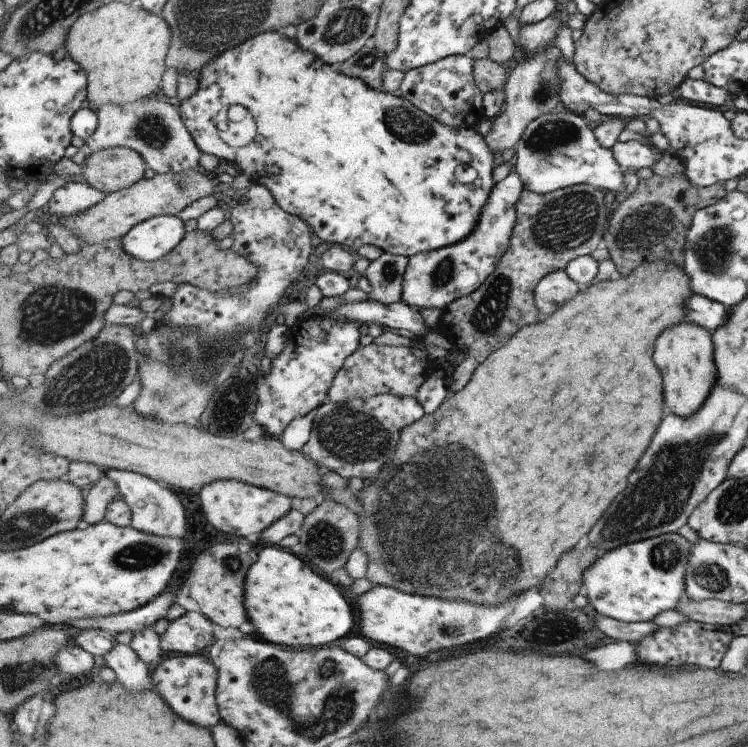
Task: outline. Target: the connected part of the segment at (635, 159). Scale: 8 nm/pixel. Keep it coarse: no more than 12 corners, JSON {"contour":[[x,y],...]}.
{"contour":[[618,142],[623,169],[650,168],[664,155],[652,143]]}

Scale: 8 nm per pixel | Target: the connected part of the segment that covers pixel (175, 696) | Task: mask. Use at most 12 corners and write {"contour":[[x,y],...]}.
{"contour":[[167,656],[158,692],[199,727],[222,720],[220,670],[207,656]]}

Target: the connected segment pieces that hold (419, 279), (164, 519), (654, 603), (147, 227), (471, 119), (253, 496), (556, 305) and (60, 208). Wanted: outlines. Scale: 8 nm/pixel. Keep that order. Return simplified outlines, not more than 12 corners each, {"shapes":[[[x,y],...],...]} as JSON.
{"shapes":[[[518,172],[491,191],[473,235],[410,256],[403,301],[445,312],[509,250]],[[107,469],[132,527],[181,539],[181,498],[143,473]],[[667,533],[585,569],[597,613],[632,623],[677,610],[694,544]],[[177,215],[150,218],[123,238],[142,262],[162,259],[186,238]],[[451,55],[406,71],[402,96],[443,124],[486,116],[475,60]],[[237,479],[199,496],[215,529],[261,534],[292,510],[291,497]],[[566,270],[538,284],[536,303],[550,317],[581,291]],[[86,182],[54,191],[48,208],[67,217],[101,202],[106,192]]]}

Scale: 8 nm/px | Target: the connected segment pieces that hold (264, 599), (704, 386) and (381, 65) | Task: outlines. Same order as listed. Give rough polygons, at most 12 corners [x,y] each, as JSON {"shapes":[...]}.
{"shapes":[[[281,546],[247,573],[254,636],[293,649],[355,628],[341,587]],[[683,322],[655,344],[667,404],[689,416],[717,380],[711,332]],[[371,40],[337,68],[381,91],[387,55]]]}

